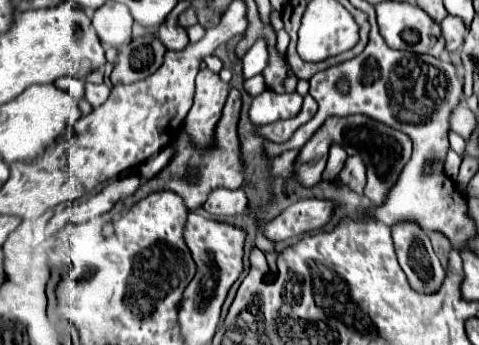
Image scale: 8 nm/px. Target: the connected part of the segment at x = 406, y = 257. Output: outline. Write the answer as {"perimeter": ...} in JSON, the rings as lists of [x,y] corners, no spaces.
{"perimeter":[[[396,224],[392,226],[392,238],[410,286],[420,294],[436,294],[446,278],[446,270],[434,254],[428,236],[414,224]]]}

